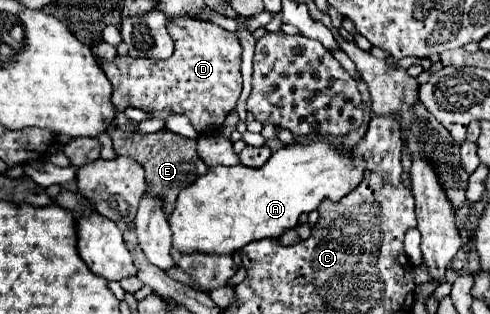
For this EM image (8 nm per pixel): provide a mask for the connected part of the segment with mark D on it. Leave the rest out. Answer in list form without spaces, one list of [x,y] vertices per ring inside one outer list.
[[[191,17],[169,19],[167,31],[175,43],[175,51],[167,61],[147,61],[129,55],[117,55],[111,63],[101,61],[101,69],[113,85],[111,101],[117,111],[137,107],[159,119],[167,119],[173,113],[187,115],[201,135],[215,133],[241,95],[241,43],[219,25]]]

